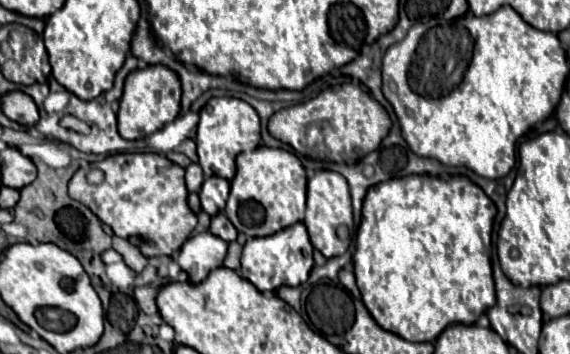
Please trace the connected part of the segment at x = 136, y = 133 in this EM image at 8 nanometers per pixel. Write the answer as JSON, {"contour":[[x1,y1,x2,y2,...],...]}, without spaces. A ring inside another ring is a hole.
{"contour":[[162,65,136,69,126,77,124,93,118,111,118,133,124,139,144,139,154,131,160,131,166,123,174,121,180,113,180,83,178,77]]}

